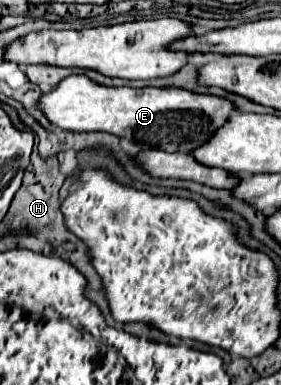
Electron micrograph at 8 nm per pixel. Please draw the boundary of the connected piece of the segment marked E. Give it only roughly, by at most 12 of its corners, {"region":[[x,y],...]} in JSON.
{"region":[[68,76],[38,110],[68,132],[190,152],[234,114],[180,88]]}

